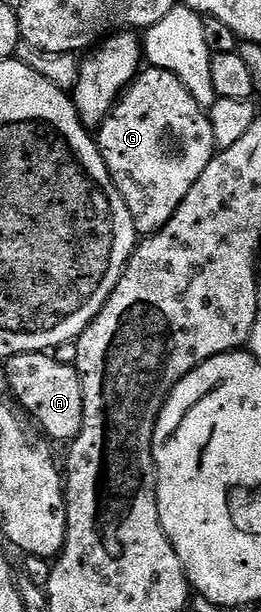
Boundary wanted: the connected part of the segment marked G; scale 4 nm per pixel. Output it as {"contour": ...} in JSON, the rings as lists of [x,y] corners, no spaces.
{"contour":[[[146,66],[125,88],[121,98],[96,128],[95,138],[111,181],[115,189],[119,189],[127,205],[127,213],[141,237],[154,235],[163,229],[163,225],[167,225],[167,221],[171,221],[183,197],[191,193],[191,185],[199,181],[199,173],[203,173],[212,161],[217,147],[206,108],[197,104],[173,73],[150,66]]]}

